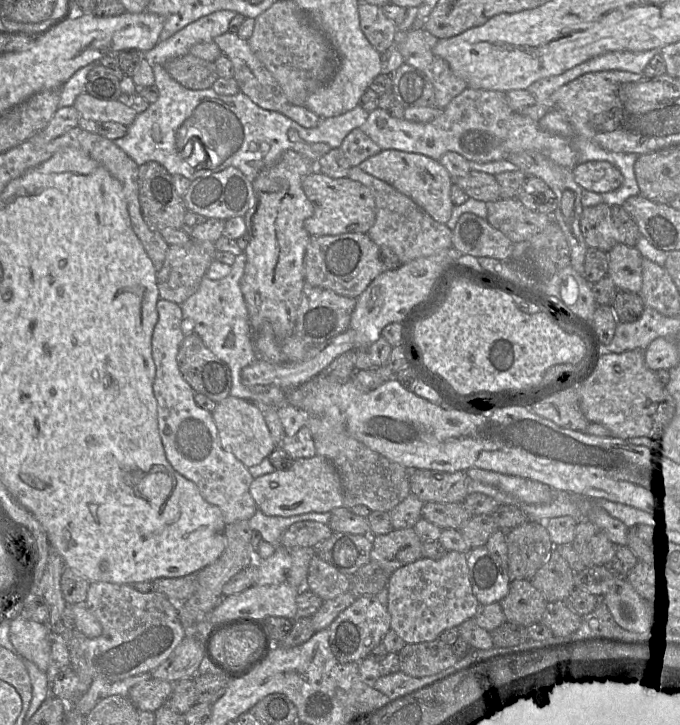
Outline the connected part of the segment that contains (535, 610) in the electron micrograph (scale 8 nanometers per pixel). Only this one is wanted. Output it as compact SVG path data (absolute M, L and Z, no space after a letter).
M516 578L511 579L508 593L499 603L506 621L525 627L540 622L548 605L530 579Z

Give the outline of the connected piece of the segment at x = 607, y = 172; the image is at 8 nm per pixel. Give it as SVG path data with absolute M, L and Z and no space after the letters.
M589 161L577 164L573 169L576 183L595 193L612 192L623 184L620 170L607 161Z

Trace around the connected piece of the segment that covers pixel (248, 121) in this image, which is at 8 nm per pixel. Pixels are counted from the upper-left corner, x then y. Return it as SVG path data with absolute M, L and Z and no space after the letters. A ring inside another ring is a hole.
M154 65L152 70L159 91L158 99L136 116L125 136L112 141L138 166L157 162L171 176L179 174L190 181L233 166L253 182L261 170L276 164L287 150L317 162L321 156L312 151L312 144L323 142L332 149L340 148L344 138L353 129L361 127L369 116L368 111L357 105L339 116L321 119L314 128L304 128L281 112L259 107L241 91L228 96L219 95L212 88L190 90L175 81L162 65ZM290 129L298 132L301 142L289 140ZM193 138L199 139L206 151L204 163L196 163L191 155Z

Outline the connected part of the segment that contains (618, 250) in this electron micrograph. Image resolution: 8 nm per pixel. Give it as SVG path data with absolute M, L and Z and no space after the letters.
M617 243L607 254L607 276L617 289L639 293L642 287L642 255L638 249Z

